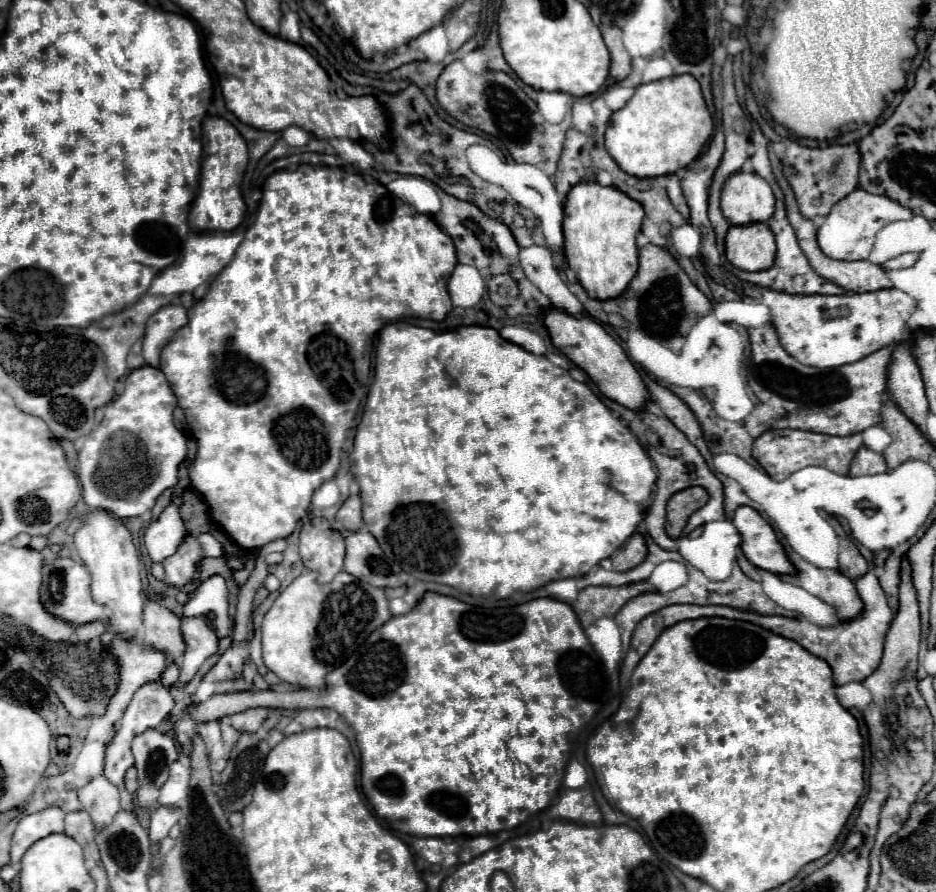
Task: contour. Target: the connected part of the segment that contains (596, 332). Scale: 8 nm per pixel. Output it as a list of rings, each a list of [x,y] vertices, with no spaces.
[[[545,307],[543,309],[543,323],[549,331],[551,343],[561,349],[563,355],[567,355],[577,367],[581,367],[593,383],[601,389],[603,395],[611,397],[613,401],[629,407],[629,409],[643,409],[645,405],[645,389],[641,389],[641,377],[633,363],[627,359],[621,345],[591,317],[581,315],[569,315],[563,309],[557,307]]]

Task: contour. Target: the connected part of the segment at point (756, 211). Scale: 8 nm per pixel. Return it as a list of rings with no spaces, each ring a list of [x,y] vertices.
[[[735,173],[723,187],[721,211],[731,225],[765,223],[775,211],[775,195],[757,173]]]

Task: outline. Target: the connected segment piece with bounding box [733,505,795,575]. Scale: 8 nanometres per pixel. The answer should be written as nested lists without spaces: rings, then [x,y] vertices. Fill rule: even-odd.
[[[737,507],[733,515],[733,525],[741,535],[741,549],[745,557],[755,567],[771,571],[775,575],[795,573],[791,561],[785,557],[783,545],[775,537],[773,527],[753,507]]]

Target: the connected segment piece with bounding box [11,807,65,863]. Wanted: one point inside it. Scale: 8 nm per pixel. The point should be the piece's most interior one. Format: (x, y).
(31, 828)

